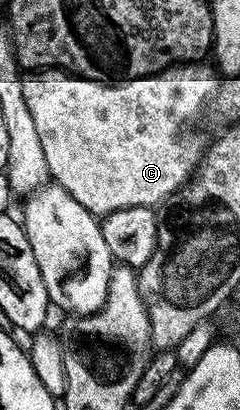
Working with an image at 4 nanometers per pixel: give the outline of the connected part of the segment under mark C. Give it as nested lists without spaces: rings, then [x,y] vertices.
[[[178,63],[162,73],[116,83],[92,81],[59,69],[43,69],[22,76],[23,100],[39,130],[50,178],[94,215],[114,213],[123,207],[160,206],[197,172],[207,148],[200,135],[189,129],[196,123],[201,108],[210,104],[219,84],[214,66],[205,64]]]

